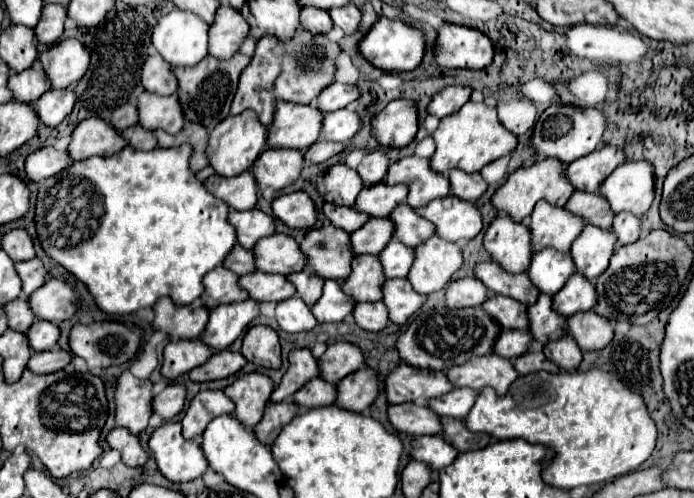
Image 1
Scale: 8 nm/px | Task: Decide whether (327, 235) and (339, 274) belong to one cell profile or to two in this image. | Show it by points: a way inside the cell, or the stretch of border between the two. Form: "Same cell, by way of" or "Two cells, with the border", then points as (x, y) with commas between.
Same cell, by way of (336, 255)

